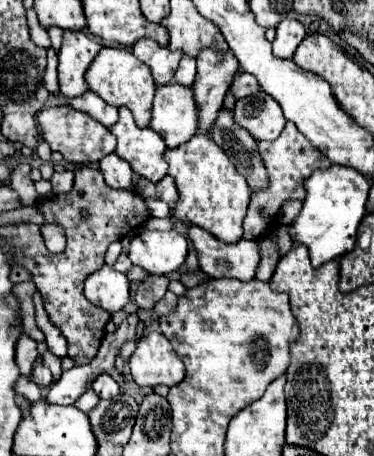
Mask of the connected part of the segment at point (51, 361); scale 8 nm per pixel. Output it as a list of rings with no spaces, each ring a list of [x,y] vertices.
[[[46,351],[46,353],[42,355],[42,363],[50,369],[53,382],[58,381],[62,375],[62,369],[60,369],[60,359],[58,359],[56,355],[52,355],[50,351]]]

